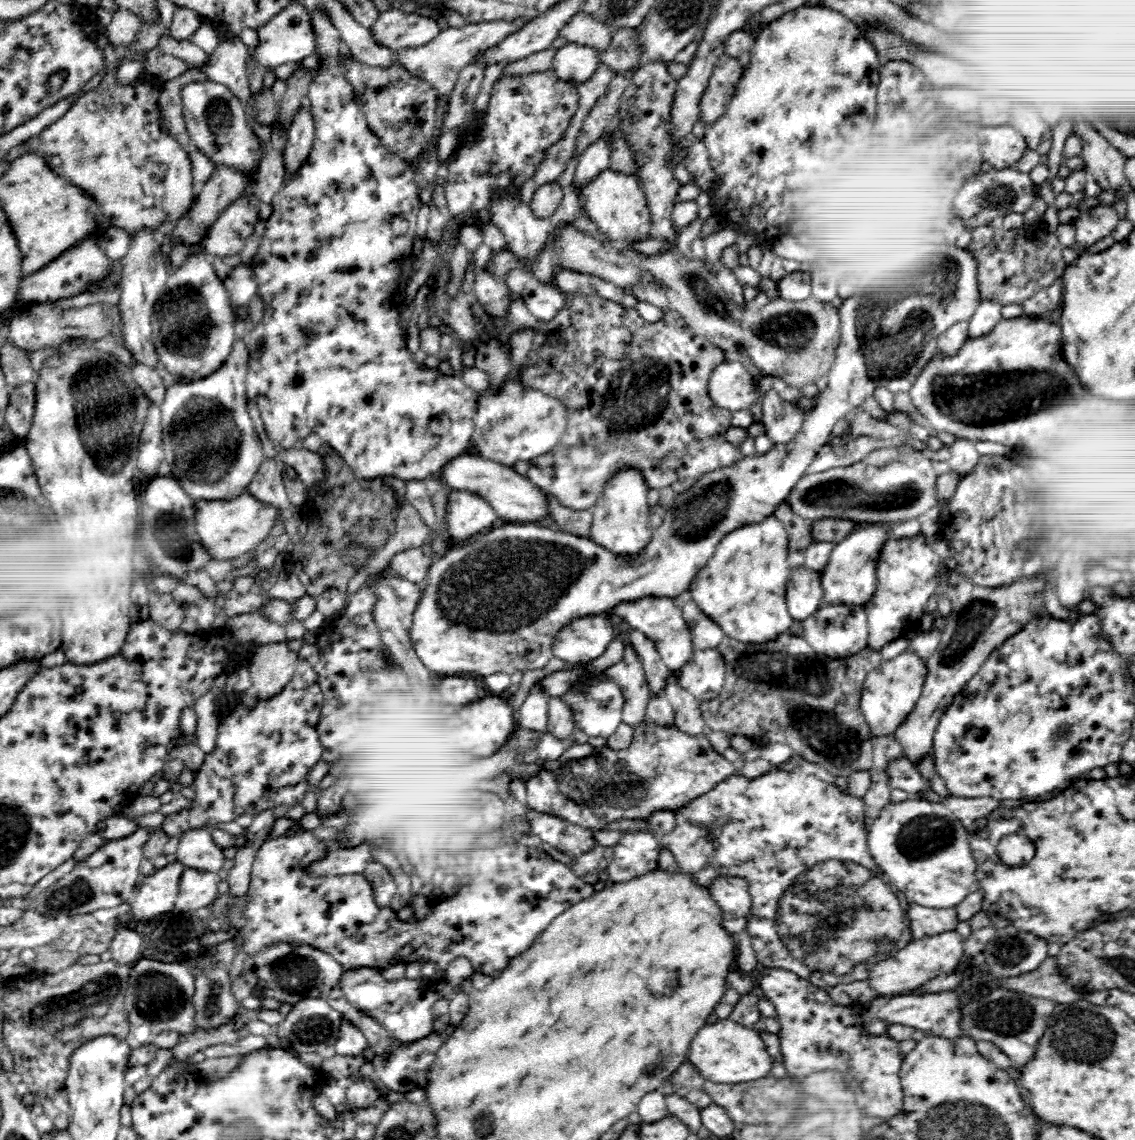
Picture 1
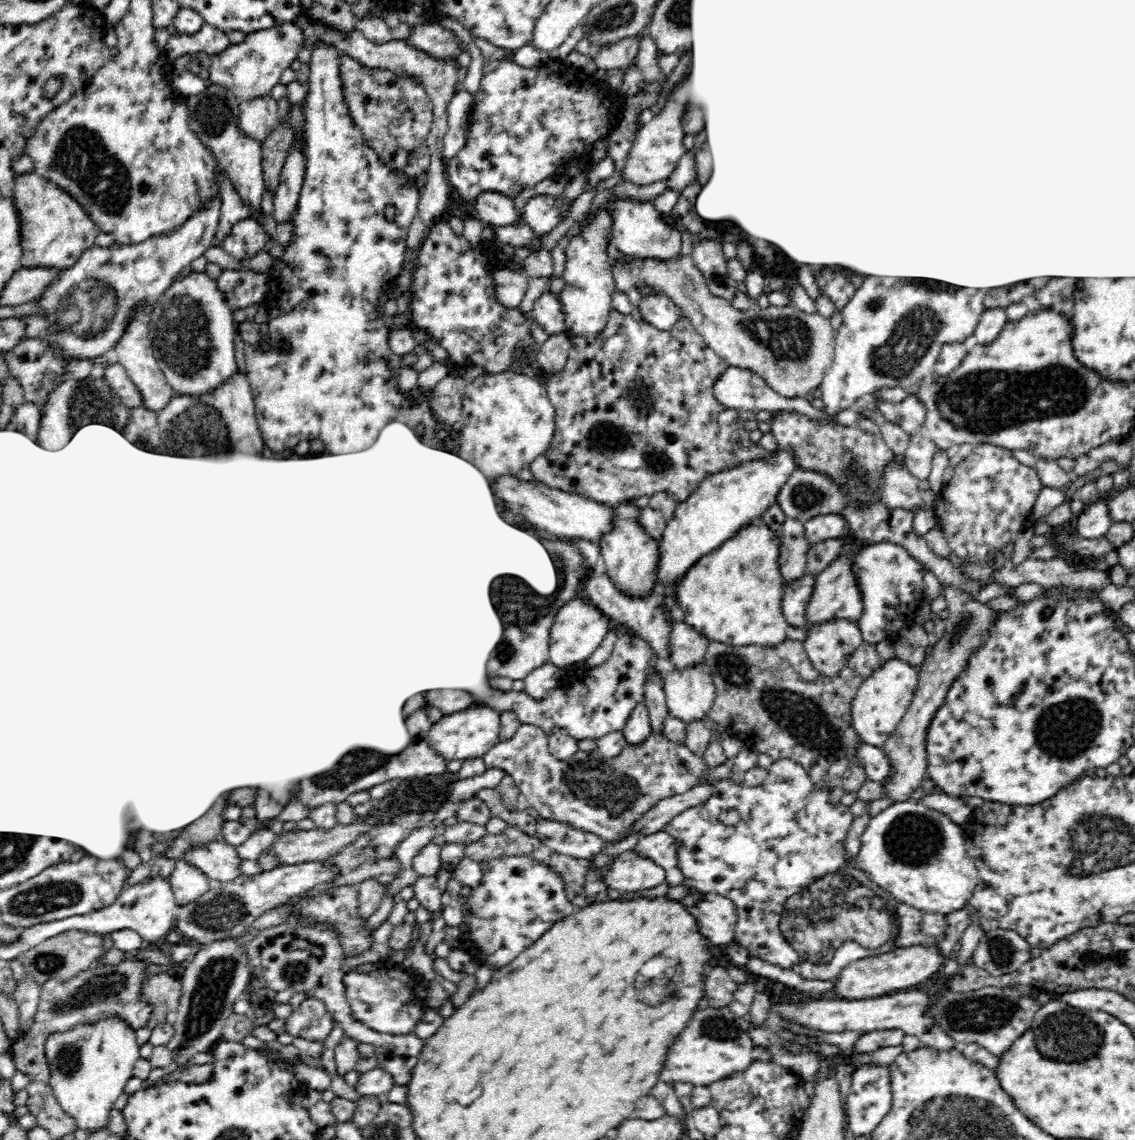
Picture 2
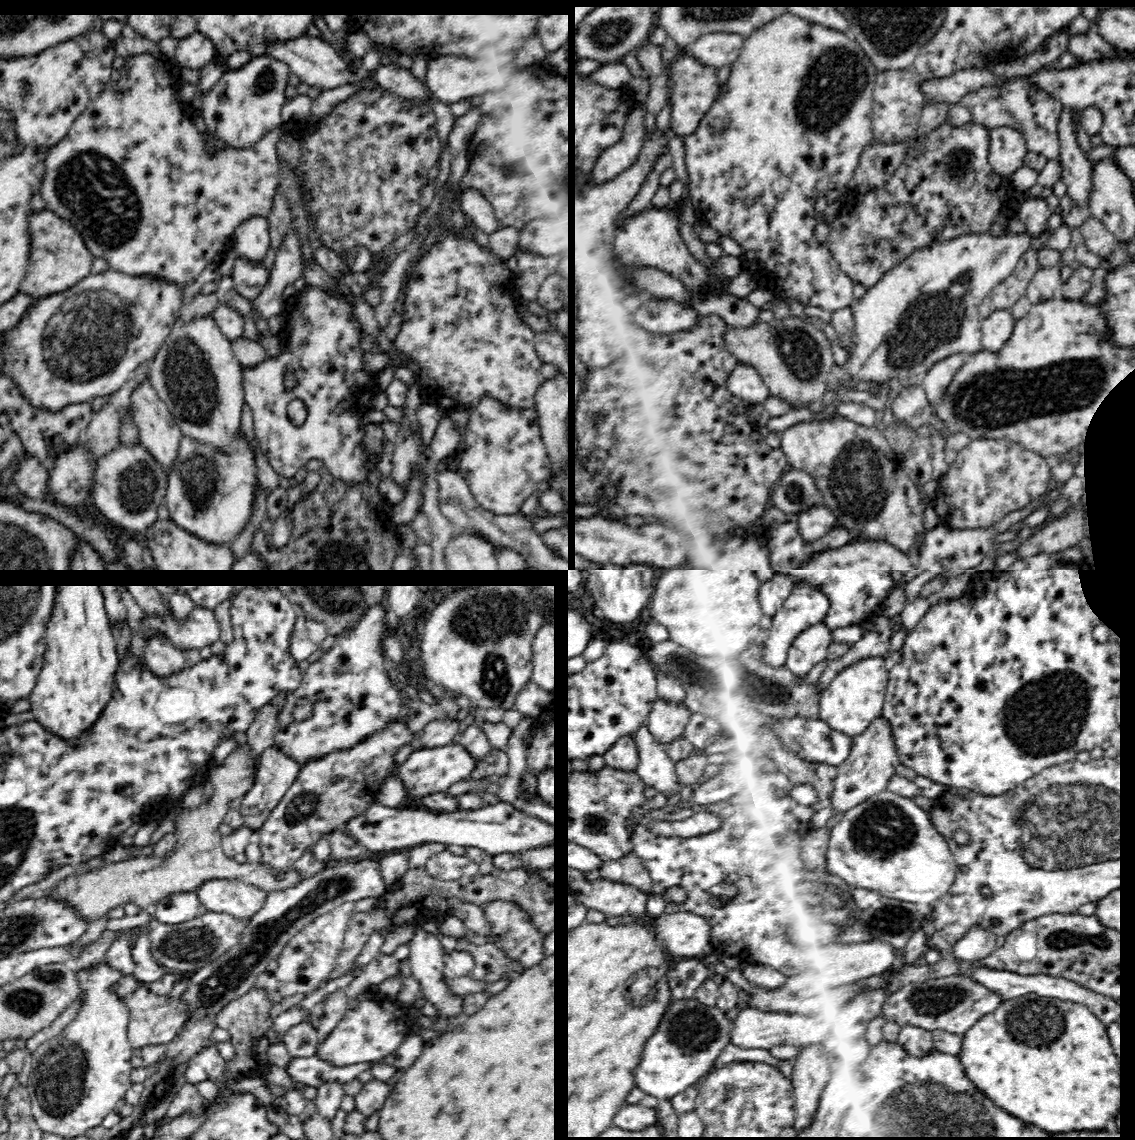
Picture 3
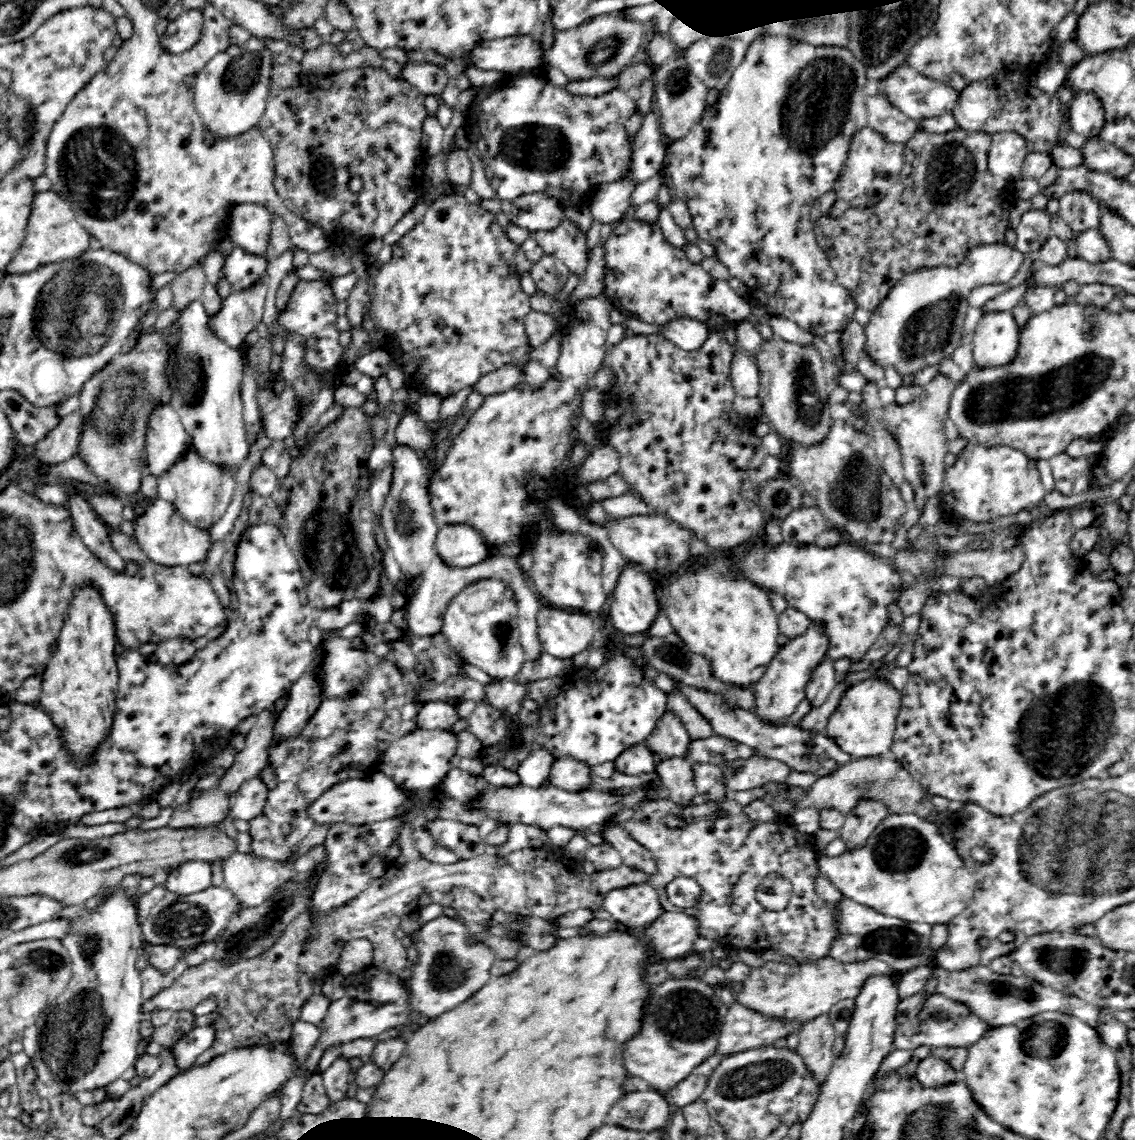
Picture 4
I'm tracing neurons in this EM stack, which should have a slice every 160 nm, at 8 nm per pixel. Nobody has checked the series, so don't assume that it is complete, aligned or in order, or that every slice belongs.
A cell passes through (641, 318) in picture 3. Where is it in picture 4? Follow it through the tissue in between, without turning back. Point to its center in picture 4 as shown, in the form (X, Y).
(690, 334)

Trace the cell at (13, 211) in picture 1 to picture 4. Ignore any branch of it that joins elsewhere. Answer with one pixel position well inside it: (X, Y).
(54, 235)

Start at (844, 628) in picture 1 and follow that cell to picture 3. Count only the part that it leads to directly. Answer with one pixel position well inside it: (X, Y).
(811, 647)

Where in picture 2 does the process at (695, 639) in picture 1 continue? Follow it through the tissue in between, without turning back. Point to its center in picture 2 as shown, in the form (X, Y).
(687, 649)

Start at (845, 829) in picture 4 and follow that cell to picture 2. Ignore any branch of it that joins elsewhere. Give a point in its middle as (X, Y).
(906, 749)

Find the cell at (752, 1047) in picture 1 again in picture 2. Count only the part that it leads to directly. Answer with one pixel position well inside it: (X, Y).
(716, 1041)

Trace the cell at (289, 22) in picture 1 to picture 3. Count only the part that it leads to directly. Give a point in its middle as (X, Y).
(245, 104)

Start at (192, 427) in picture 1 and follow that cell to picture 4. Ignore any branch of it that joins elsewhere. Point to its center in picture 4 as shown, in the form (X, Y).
(200, 492)

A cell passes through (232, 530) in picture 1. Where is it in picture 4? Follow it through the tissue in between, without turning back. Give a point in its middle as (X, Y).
(168, 539)

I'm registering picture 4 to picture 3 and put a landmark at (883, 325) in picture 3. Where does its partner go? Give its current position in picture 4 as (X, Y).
(880, 330)

